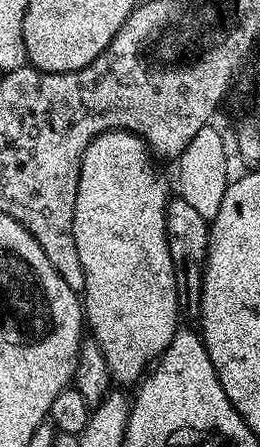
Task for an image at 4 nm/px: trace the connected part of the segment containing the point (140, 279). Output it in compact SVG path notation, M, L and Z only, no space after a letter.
M108 130L102 136L95 138L82 156L78 196L74 200L74 224L72 227L74 228L74 244L78 244L78 260L82 260L82 272L84 273L84 289L82 291L84 320L91 338L98 344L98 348L102 348L102 356L106 358L106 368L110 370L113 383L120 388L129 388L128 386L132 385L135 387L145 377L146 371L164 353L164 349L176 335L178 329L176 321L181 321L182 318L176 291L174 264L166 240L166 210L170 201L168 182L160 175L159 168L152 161L154 161L152 151L137 134L132 134L129 130Z

